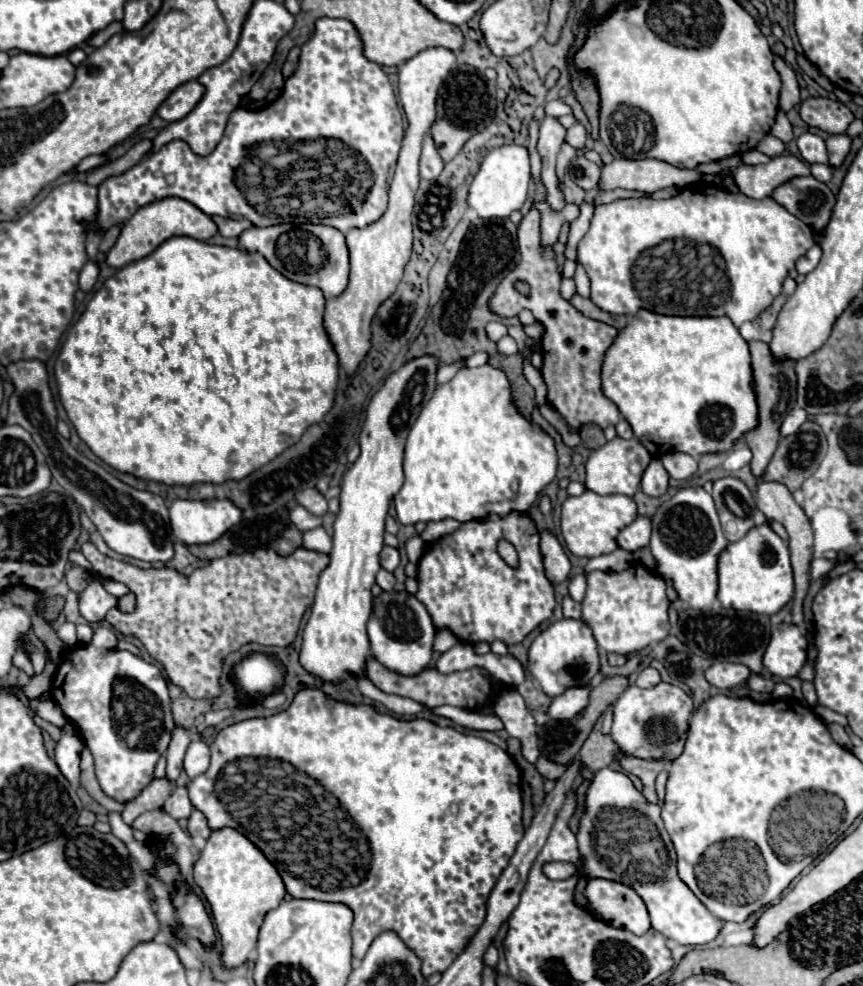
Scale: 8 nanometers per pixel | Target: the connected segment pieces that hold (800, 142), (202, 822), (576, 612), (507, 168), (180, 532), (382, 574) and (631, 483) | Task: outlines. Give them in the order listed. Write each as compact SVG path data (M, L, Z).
M805 132L797 138L797 146L801 152L801 158L809 164L827 164L827 150L825 150L825 142L821 136Z
M193 810L191 816L187 818L187 832L189 832L193 838L197 838L197 836L209 838L211 830L209 830L209 826L207 826L205 816L203 816L199 810Z
M571 596L563 598L563 616L565 618L581 618L581 602L575 602Z
M509 144L509 146L495 148L485 156L477 176L471 182L469 206L481 218L507 218L511 212L521 210L521 206L525 204L529 180L531 180L531 164L525 146Z
M175 500L169 508L173 534L183 544L209 544L243 520L243 510L231 500Z
M379 570L377 572L377 584L383 588L383 590L393 590L393 586L395 586L395 576L391 574L391 572L387 572L387 570Z
M613 438L611 442L607 442L605 446L591 450L587 462L585 462L585 486L597 494L625 494L625 496L633 496L639 488L641 476L645 472L645 468L651 462L651 454L647 452L647 448L637 440L625 440L625 438Z

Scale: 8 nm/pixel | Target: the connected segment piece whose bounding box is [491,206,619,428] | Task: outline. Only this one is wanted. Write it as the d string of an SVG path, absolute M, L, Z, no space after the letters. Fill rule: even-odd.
M533 206L531 212L519 224L519 248L521 248L521 264L499 284L493 294L491 308L499 316L517 316L521 308L533 312L533 316L545 326L545 354L543 354L543 380L547 384L547 398L553 408L569 422L571 428L581 428L583 424L597 424L601 428L613 426L619 422L619 408L603 394L601 388L601 366L605 360L605 352L617 338L617 330L601 324L597 320L589 320L581 316L567 300L559 294L561 274L557 270L557 262L553 258L551 248L541 248L539 238L539 210ZM523 280L529 284L529 296L519 294L513 284Z

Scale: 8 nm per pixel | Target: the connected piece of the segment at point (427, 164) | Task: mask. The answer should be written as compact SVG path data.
M427 136L425 144L423 144L423 152L421 152L421 178L425 180L433 180L441 174L445 162L441 160L441 156L437 154L435 146L433 146L433 138Z

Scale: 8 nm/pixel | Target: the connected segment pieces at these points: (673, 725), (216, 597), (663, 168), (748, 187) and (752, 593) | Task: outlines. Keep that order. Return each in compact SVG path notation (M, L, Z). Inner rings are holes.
M661 682L655 688L643 690L637 686L629 686L623 696L613 704L613 726L611 726L611 738L625 756L635 756L643 760L675 760L681 756L689 732L689 720L693 716L693 700L691 696L681 690L679 686ZM671 718L671 722L667 722ZM661 720L663 736L653 742L649 736L653 732L653 724Z
M85 542L81 552L93 564L93 568L111 580L127 584L127 588L137 596L137 608L129 616L119 614L113 618L113 628L121 634L137 636L147 648L149 656L163 664L169 680L181 686L191 698L217 698L223 694L219 684L223 658L249 642L267 646L289 646L295 640L299 622L305 610L313 604L319 574L327 568L329 556L305 548L297 548L291 556L279 556L271 548L259 548L255 552L227 554L213 560L205 568L197 568L191 576L183 576L171 568L149 568L141 570L127 562L103 556L93 542Z
M613 160L611 164L605 164L599 178L601 190L615 190L615 188L627 188L627 190L639 190L639 192L657 192L661 188L683 188L691 182L697 182L701 178L695 170L677 168L671 164L665 164L661 160Z
M775 156L767 164L745 166L735 172L735 184L749 198L769 198L773 190L795 176L809 176L809 168L795 156Z
M767 524L755 526L753 530L749 530L745 534L745 538L741 538L739 542L733 542L725 548L725 552L721 552L721 560L719 560L719 594L717 594L719 602L725 608L733 608L733 610L741 610L741 612L757 612L757 614L777 614L779 610L783 610L789 600L793 598L793 568L791 568L791 560L789 560L789 548L787 542L783 542Z

